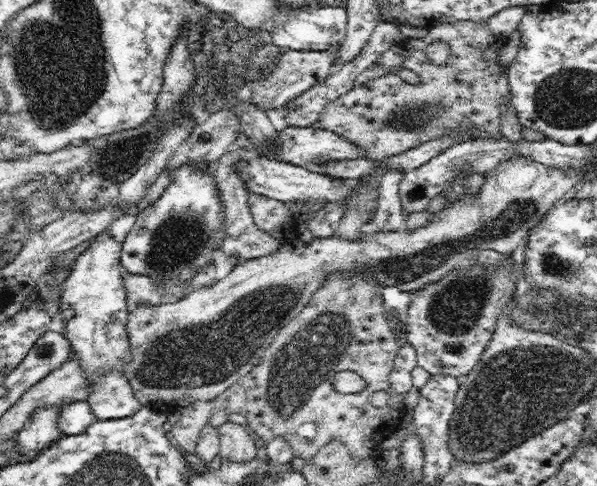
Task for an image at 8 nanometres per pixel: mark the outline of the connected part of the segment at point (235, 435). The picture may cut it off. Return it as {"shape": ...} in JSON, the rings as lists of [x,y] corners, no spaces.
{"shape":[[[226,420],[217,430],[220,440],[218,462],[224,460],[243,462],[257,456],[254,440],[243,424]]]}

